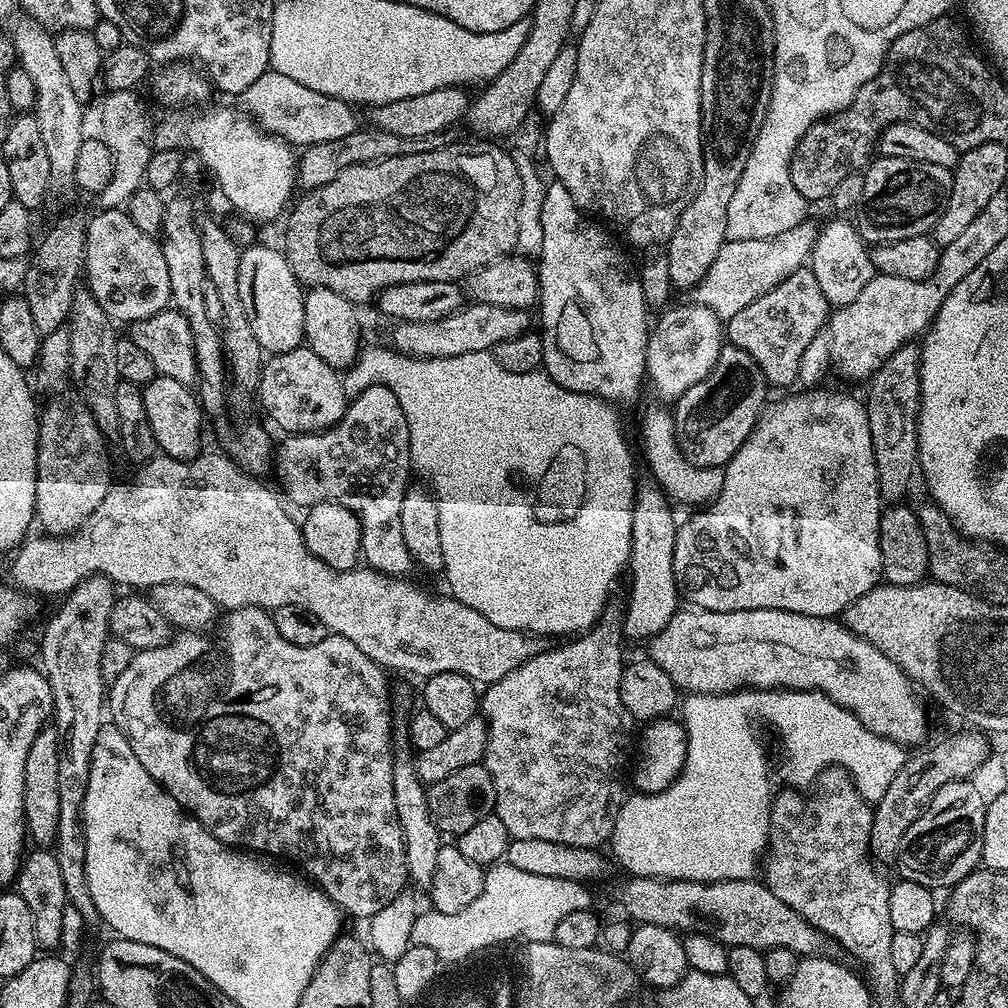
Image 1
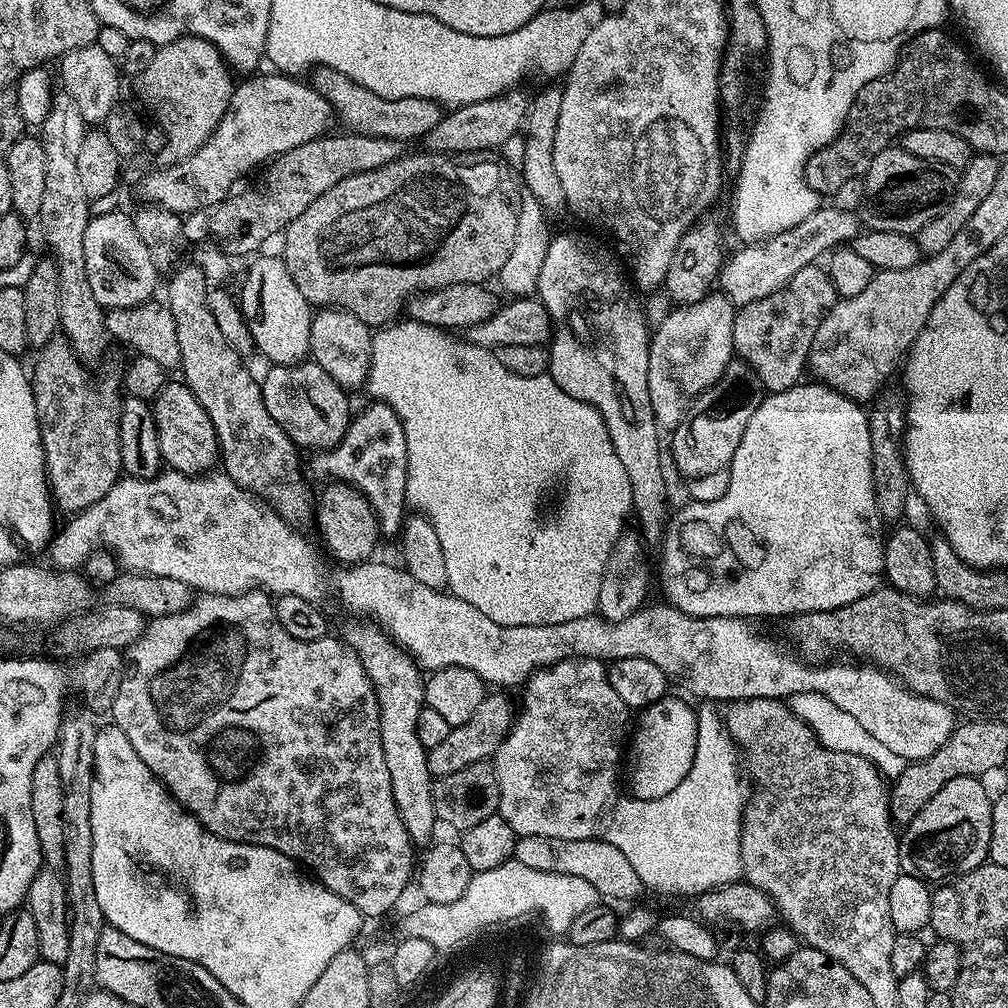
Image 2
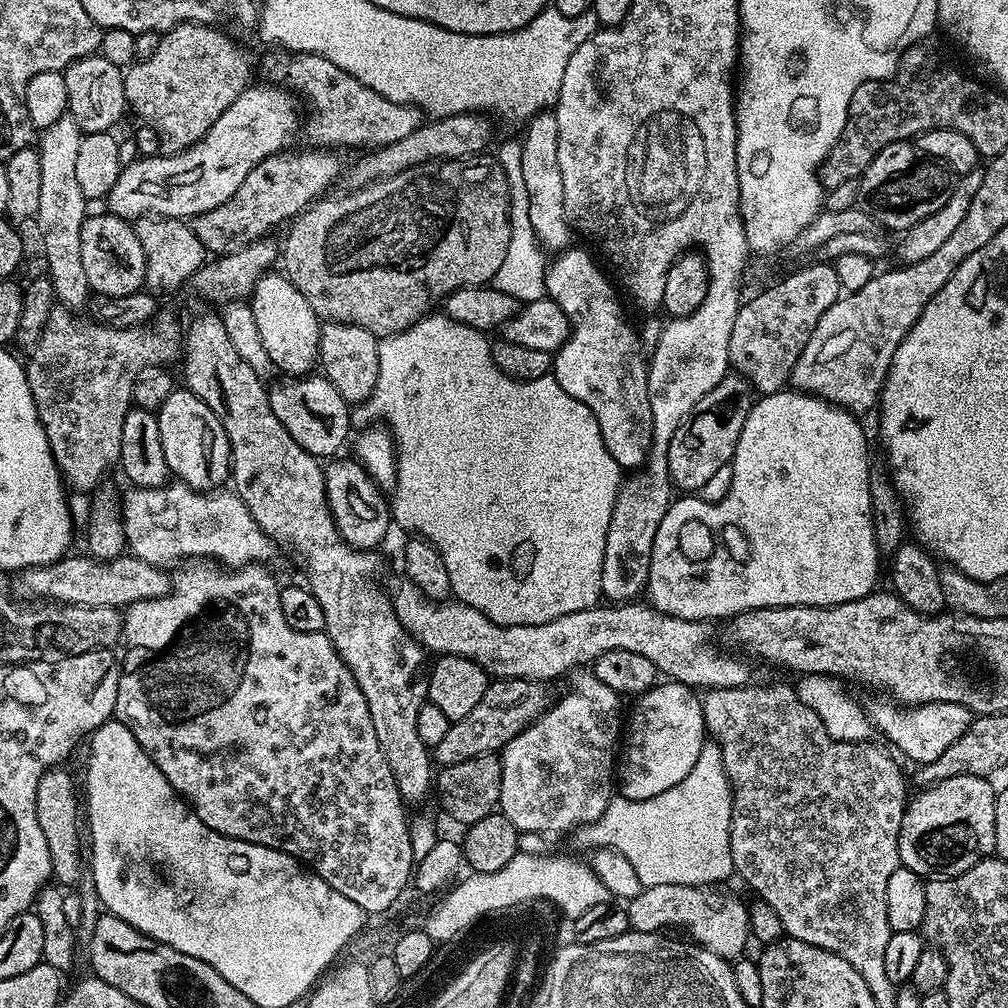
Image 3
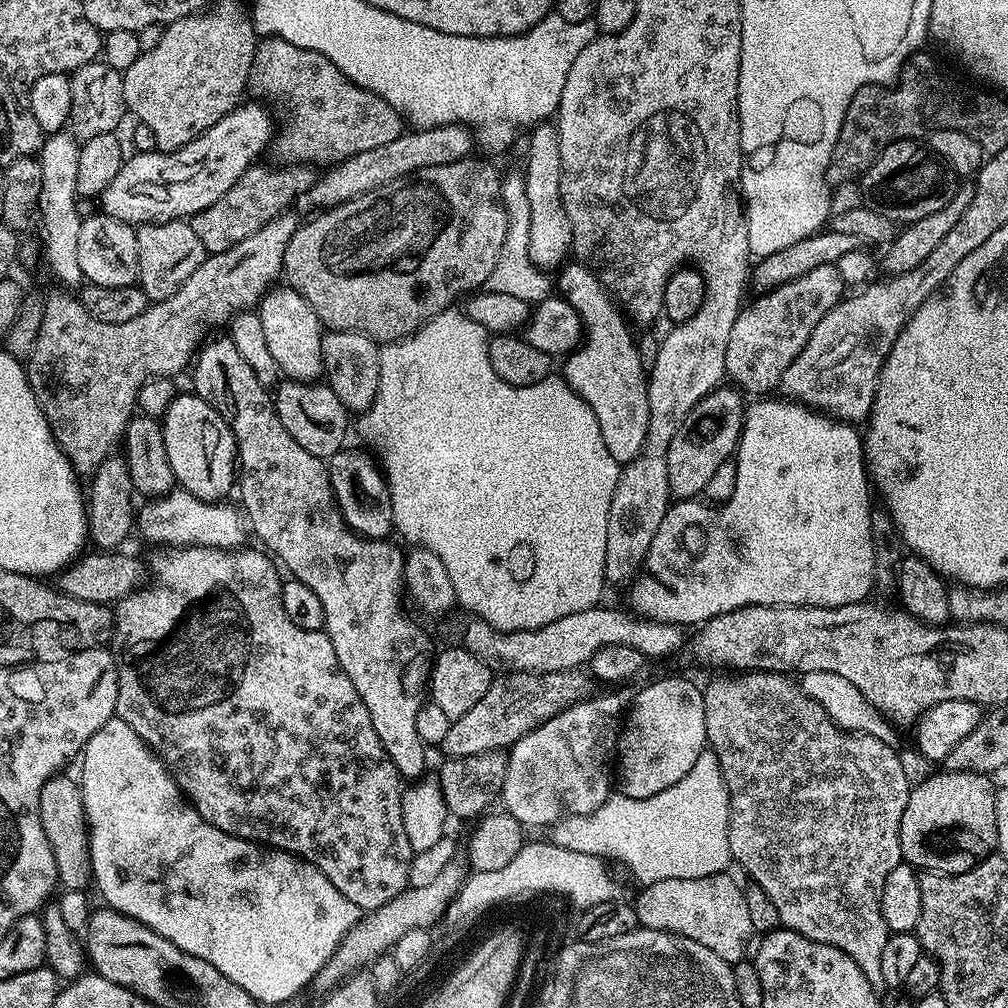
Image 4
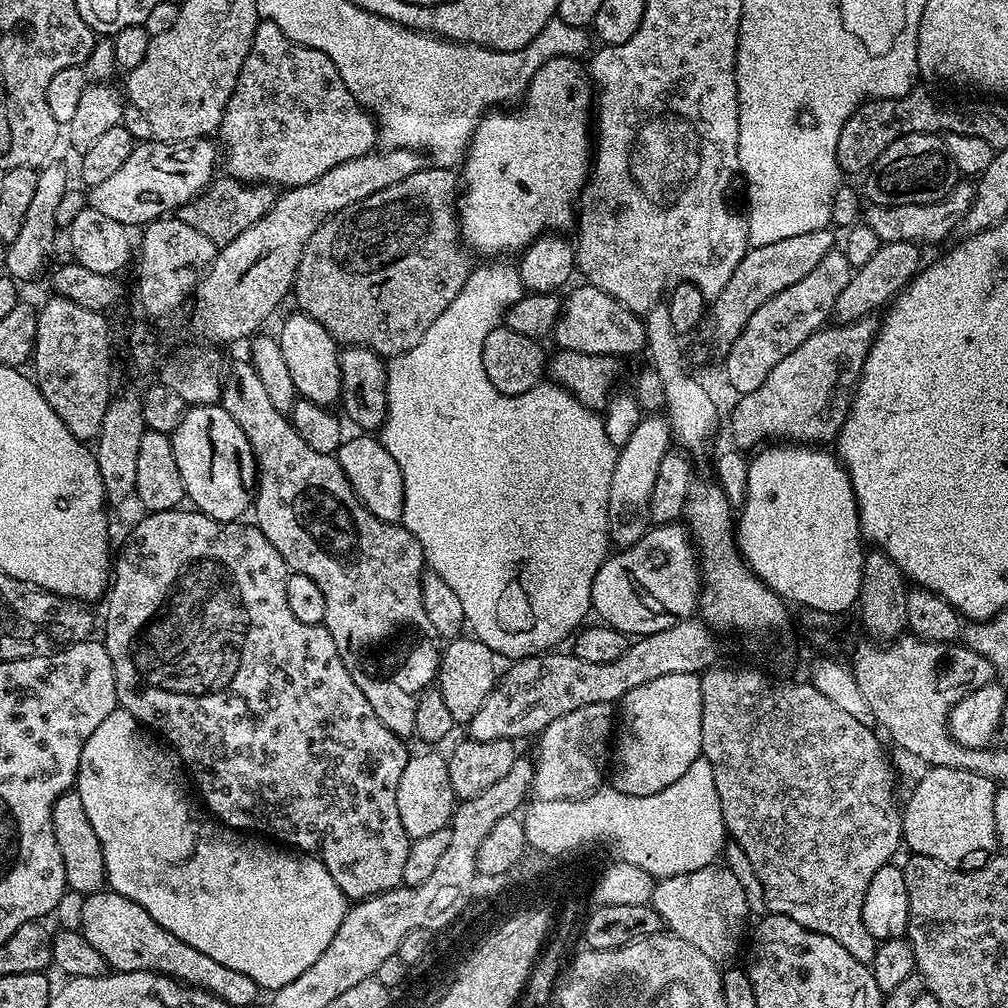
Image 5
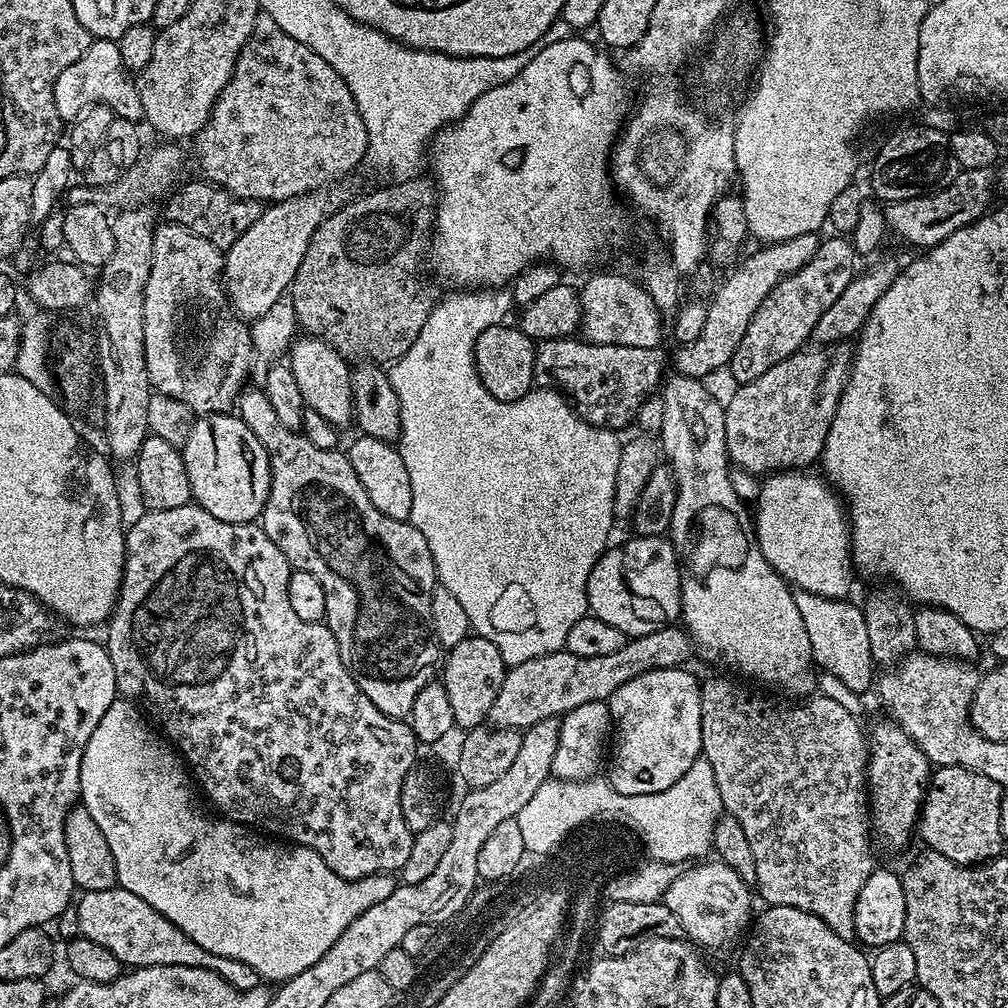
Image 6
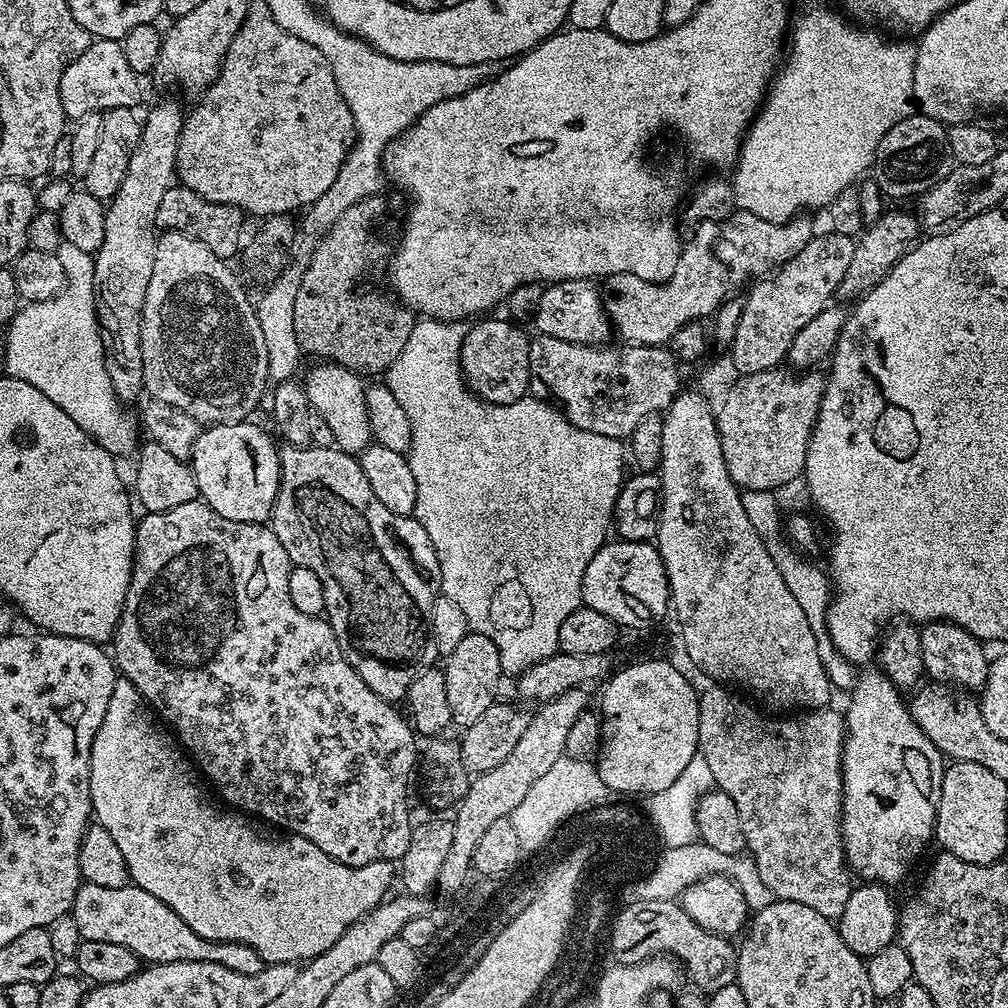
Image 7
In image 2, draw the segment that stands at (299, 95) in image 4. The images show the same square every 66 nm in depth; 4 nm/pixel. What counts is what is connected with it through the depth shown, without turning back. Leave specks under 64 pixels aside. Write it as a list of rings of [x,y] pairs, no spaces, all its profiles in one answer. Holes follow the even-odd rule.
[[[317,67],[311,76],[312,87],[328,99],[339,123],[341,120],[344,123],[343,127],[350,132],[376,138],[394,138],[395,140],[415,142],[424,137],[434,126],[438,126],[438,122],[446,115],[445,109],[432,100],[382,98],[378,94],[374,94],[374,90],[366,90],[366,86],[346,78],[346,74],[333,68]]]

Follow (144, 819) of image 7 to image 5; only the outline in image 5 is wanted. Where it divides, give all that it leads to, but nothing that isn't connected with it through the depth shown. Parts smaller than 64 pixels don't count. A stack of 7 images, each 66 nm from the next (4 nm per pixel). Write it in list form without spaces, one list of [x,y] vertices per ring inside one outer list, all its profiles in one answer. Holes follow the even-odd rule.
[[[117,706],[113,712],[106,714],[106,718],[98,726],[98,730],[94,730],[94,734],[90,734],[90,738],[86,738],[86,746],[82,746],[82,758],[78,766],[74,790],[81,796],[86,818],[90,820],[90,825],[93,826],[94,832],[98,836],[102,856],[105,859],[107,887],[113,892],[130,898],[130,902],[138,902],[138,906],[142,906],[142,910],[146,910],[146,914],[150,914],[150,918],[154,918],[154,922],[158,922],[158,926],[170,930],[170,934],[174,934],[174,938],[186,942],[186,946],[194,946],[194,950],[202,950],[202,954],[214,958],[214,962],[222,962],[222,966],[230,966],[230,970],[238,970],[240,974],[254,978],[254,982],[261,989],[275,990],[294,982],[294,978],[298,978],[298,974],[302,974],[302,970],[306,970],[310,966],[314,966],[314,962],[318,962],[318,954],[322,954],[322,950],[326,950],[326,946],[330,946],[330,938],[334,938],[334,934],[338,934],[338,926],[342,926],[342,918],[350,907],[348,897],[342,894],[342,890],[338,890],[338,882],[334,882],[334,878],[330,878],[330,870],[326,870],[326,866],[322,866],[322,862],[315,856],[301,854],[299,851],[289,850],[287,847],[277,846],[272,842],[265,842],[255,835],[229,828],[228,825],[220,823],[219,820],[209,815],[194,799],[189,781],[186,779],[177,757],[163,743],[155,744],[151,738],[153,739],[144,725],[136,721],[134,714]]]

